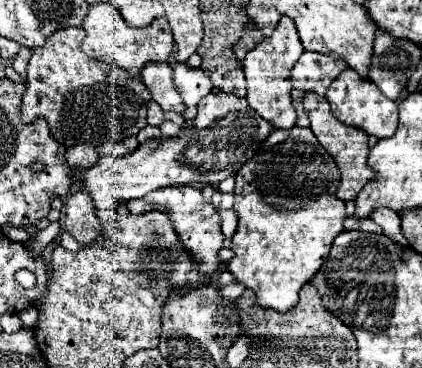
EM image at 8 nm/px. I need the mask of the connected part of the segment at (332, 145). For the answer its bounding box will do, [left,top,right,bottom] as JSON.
[304,92,376,202]

